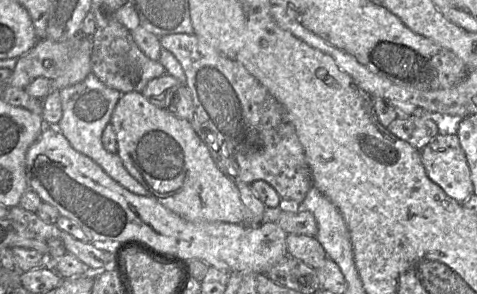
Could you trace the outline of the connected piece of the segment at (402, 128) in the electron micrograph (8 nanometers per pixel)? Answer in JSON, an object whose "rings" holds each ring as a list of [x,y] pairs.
{"rings":[[[430,114],[401,116],[386,129],[397,138],[408,142],[418,151],[438,134],[436,122]]]}

